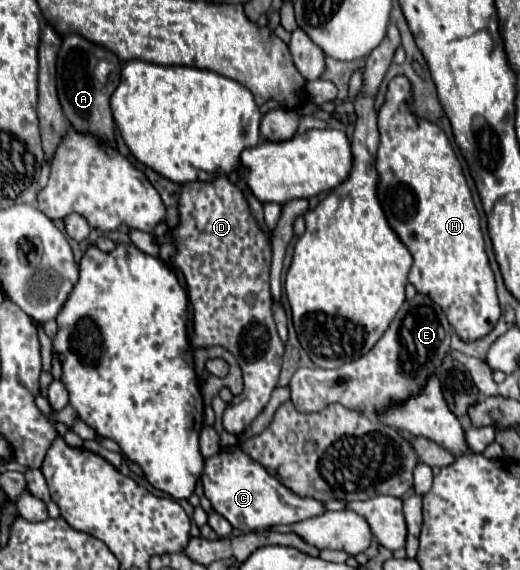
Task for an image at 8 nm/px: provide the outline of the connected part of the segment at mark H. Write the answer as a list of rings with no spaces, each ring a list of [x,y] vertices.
[[[395,77],[389,81],[387,101],[379,111],[379,133],[381,143],[377,151],[377,171],[379,171],[379,201],[385,209],[385,215],[413,255],[413,267],[409,271],[409,283],[417,293],[431,297],[445,313],[451,329],[459,335],[461,341],[471,343],[483,339],[493,331],[501,317],[501,307],[495,291],[495,277],[489,267],[489,259],[483,245],[483,235],[479,227],[479,213],[475,209],[471,191],[461,171],[461,163],[445,135],[445,131],[429,121],[415,121],[407,109],[411,97],[411,85],[405,77]]]

